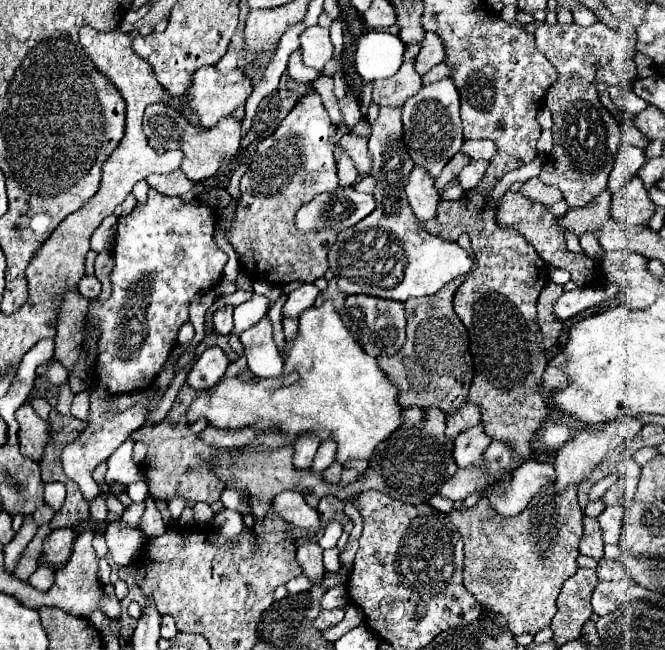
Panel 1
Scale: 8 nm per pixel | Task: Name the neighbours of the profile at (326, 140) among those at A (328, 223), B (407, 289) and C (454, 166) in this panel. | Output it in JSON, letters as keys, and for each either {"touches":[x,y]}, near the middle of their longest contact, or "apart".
{"A":{"touches":[307,202]},"B":{"touches":[329,250]},"C":"apart"}

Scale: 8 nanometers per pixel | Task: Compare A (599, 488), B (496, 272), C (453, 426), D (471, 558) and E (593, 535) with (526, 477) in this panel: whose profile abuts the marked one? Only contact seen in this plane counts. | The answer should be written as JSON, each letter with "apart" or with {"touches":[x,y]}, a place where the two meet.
{"A":"apart","B":{"touches":[525,461]},"C":"apart","D":{"touches":[518,513]},"E":"apart"}

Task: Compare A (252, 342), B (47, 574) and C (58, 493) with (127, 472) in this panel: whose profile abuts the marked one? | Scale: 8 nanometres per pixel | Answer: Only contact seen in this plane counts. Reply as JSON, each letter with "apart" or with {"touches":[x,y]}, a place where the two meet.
{"A":"apart","B":"apart","C":"apart"}

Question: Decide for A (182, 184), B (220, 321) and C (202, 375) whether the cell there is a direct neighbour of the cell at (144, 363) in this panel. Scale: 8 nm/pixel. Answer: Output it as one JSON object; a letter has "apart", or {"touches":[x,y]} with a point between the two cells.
{"A":{"touches":[164,194]},"B":"apart","C":"apart"}

